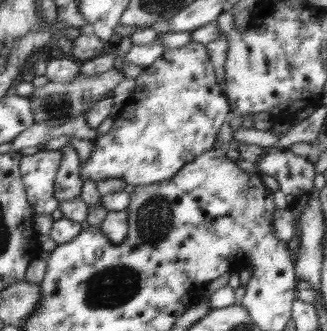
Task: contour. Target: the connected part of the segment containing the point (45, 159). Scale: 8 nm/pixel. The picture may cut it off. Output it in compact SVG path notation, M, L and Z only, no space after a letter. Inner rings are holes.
M42 150L22 156L21 172L26 186L26 197L37 214L50 215L59 209L55 198L55 179L63 159L61 150Z

